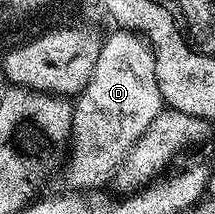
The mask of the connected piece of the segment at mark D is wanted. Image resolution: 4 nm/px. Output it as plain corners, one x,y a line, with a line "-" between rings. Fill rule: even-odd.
124,28
116,32
118,34
113,34
101,42
99,60
95,60
95,72
91,72
91,80
87,80
87,84
73,102
73,132
67,146
69,163
65,166
65,182
73,192
89,192
85,190
93,190
96,186
109,186
128,150
143,136
148,125
163,109
155,76
155,59
149,43
136,32

